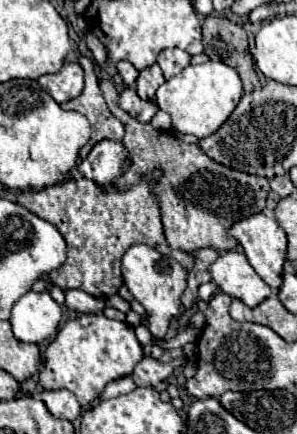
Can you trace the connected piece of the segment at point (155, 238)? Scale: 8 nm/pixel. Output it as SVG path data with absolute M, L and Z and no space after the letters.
M158 167L148 177L142 177L126 191L104 189L102 185L90 179L70 179L54 187L40 191L22 191L18 193L18 203L38 215L40 219L52 223L62 233L68 243L68 257L62 267L50 273L52 285L60 289L80 289L98 299L106 299L118 293L122 285L120 261L130 245L146 243L162 255L174 257L186 271L194 267L192 255L172 255L172 249L164 237L160 221L160 203L154 195L154 183L164 175Z

